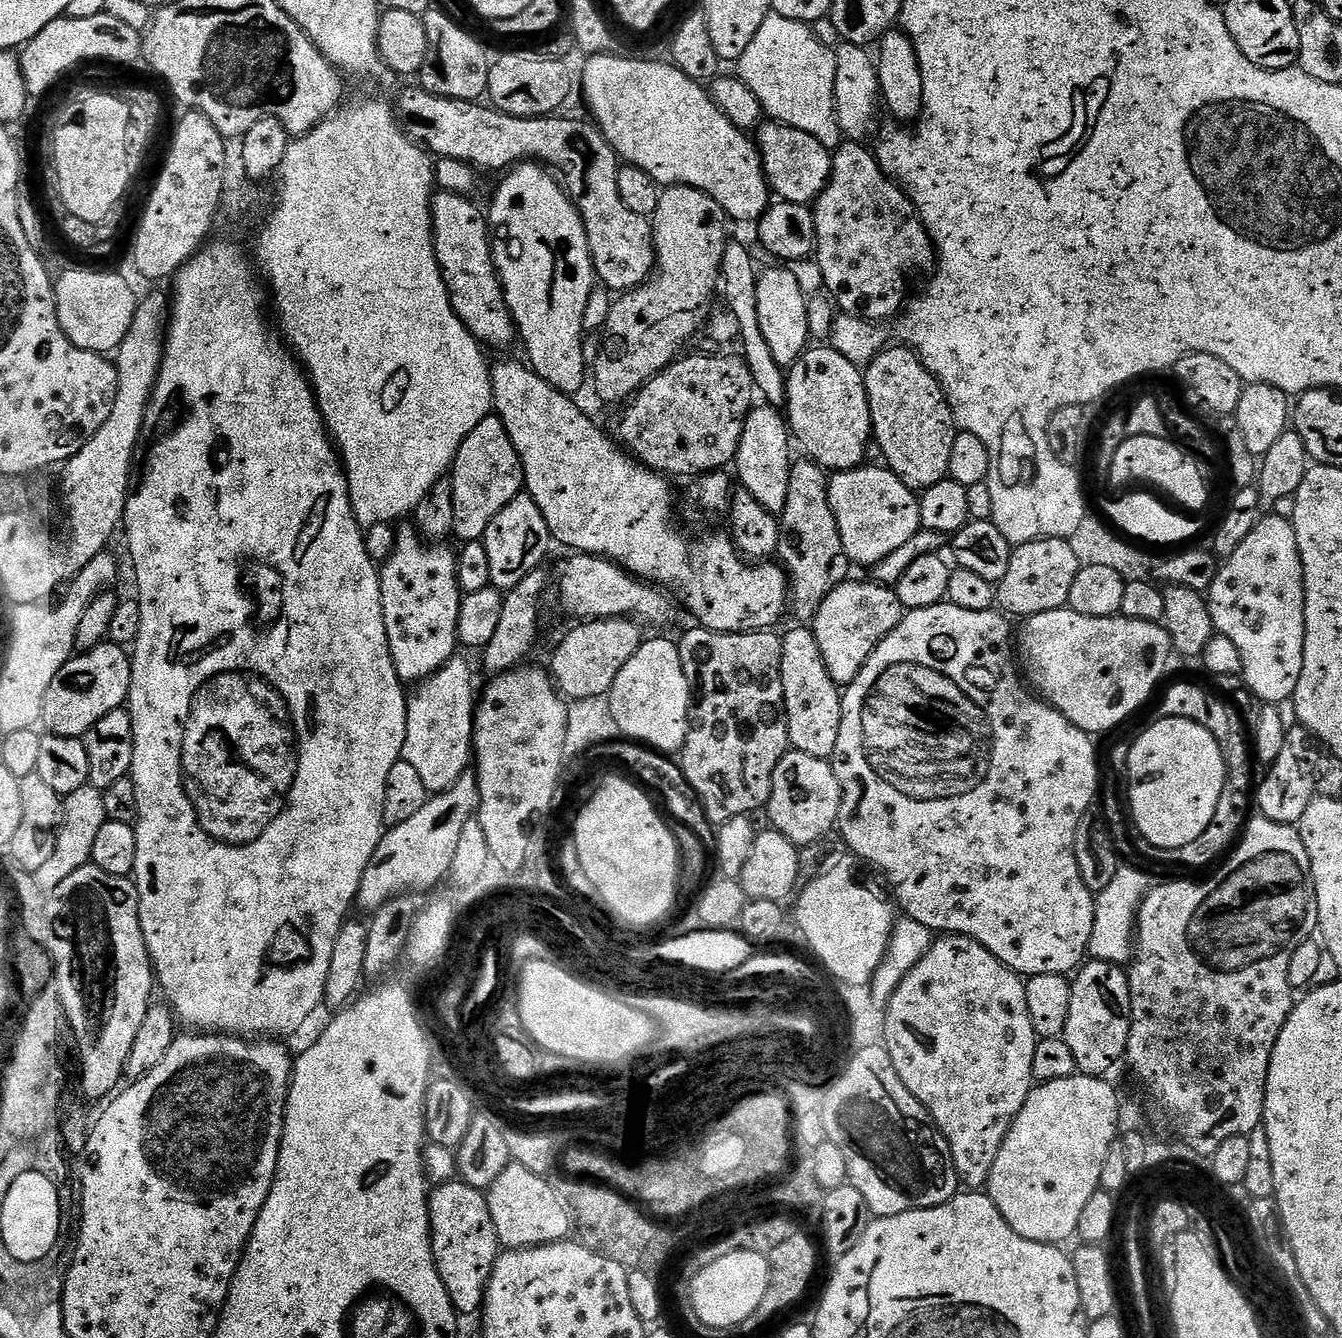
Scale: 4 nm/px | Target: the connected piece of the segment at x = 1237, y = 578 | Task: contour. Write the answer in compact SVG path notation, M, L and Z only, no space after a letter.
M1253 534L1247 536L1241 544L1235 545L1231 549L1232 552L1228 556L1228 561L1219 565L1214 582L1208 587L1206 599L1208 609L1212 615L1213 629L1219 635L1230 638L1230 642L1234 642L1234 646L1238 646L1238 654L1242 654L1242 680L1248 683L1248 688L1257 696L1258 699L1264 700L1265 705L1275 706L1291 700L1298 686L1298 678L1302 674L1302 658L1304 657L1304 635L1306 634L1306 614L1304 613L1304 571L1302 570L1302 558L1298 550L1298 542L1295 536L1285 534L1285 536L1260 536L1261 534Z

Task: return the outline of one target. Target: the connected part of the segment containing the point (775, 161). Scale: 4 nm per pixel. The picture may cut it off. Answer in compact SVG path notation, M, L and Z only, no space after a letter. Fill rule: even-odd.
M764 122L759 125L760 140L758 149L760 161L764 167L764 176L768 179L768 187L777 192L780 200L791 204L811 205L827 186L832 169L832 152L818 138L810 138L810 134L802 134L802 130L794 130L785 124Z

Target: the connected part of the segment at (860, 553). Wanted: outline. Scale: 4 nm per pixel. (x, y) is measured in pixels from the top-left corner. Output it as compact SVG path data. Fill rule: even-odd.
M861 466L836 472L828 481L830 506L834 510L834 518L838 522L838 530L842 534L842 546L846 546L846 554L853 565L867 564L873 566L889 558L890 554L901 549L913 538L920 526L920 501L917 493L908 488L887 466L868 468Z

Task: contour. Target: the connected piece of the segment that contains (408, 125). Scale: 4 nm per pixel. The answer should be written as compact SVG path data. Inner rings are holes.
M419 86L406 89L397 100L394 100L394 111L404 133L433 157L454 158L471 164L477 170L489 168L492 172L501 171L500 173L525 162L535 162L554 170L555 175L562 181L564 191L572 197L577 210L580 211L588 235L592 264L596 267L597 281L609 293L633 292L653 275L656 267L656 248L652 245L652 226L649 217L634 214L634 210L628 209L626 202L622 202L622 194L618 194L620 173L618 157L595 123L587 119L571 120L570 117L564 116L565 114L535 116L523 120L505 112L497 112L484 102L442 98L430 94Z

